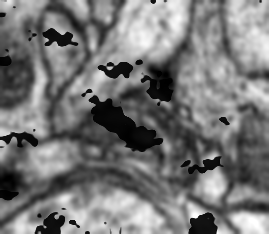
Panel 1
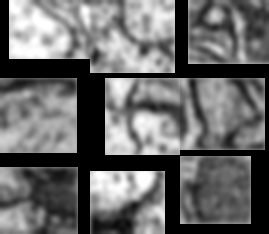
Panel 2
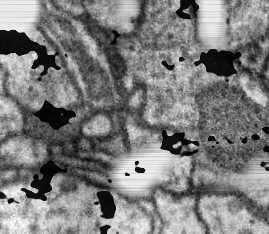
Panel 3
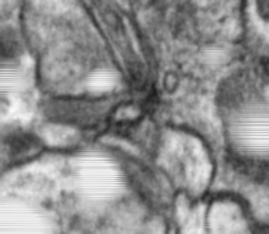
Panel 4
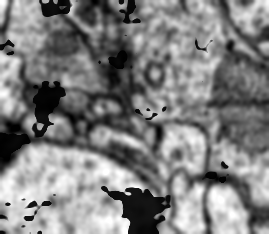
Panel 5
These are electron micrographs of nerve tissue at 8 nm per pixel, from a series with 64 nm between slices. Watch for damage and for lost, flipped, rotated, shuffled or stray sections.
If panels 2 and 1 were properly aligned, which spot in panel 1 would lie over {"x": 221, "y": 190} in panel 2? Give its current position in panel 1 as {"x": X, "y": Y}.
{"x": 266, "y": 140}

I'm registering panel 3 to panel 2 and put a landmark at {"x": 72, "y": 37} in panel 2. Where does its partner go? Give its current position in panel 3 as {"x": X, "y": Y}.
{"x": 147, "y": 224}

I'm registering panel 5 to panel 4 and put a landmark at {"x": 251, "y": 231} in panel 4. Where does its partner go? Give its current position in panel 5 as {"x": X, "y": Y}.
{"x": 257, "y": 221}

